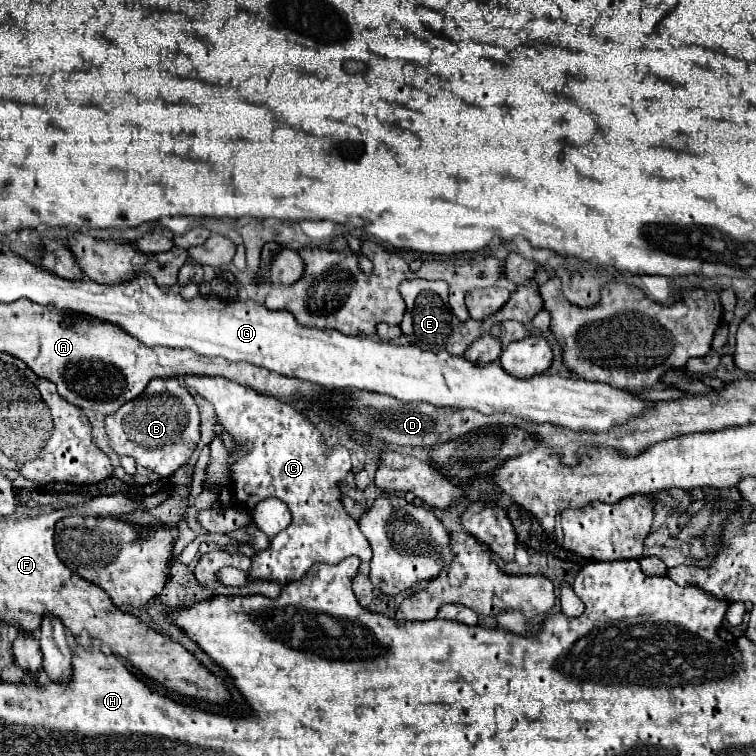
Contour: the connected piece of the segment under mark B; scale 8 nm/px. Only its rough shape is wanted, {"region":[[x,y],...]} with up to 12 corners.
{"region":[[178,379],[106,417],[118,455],[168,477],[198,443],[200,415]]}

